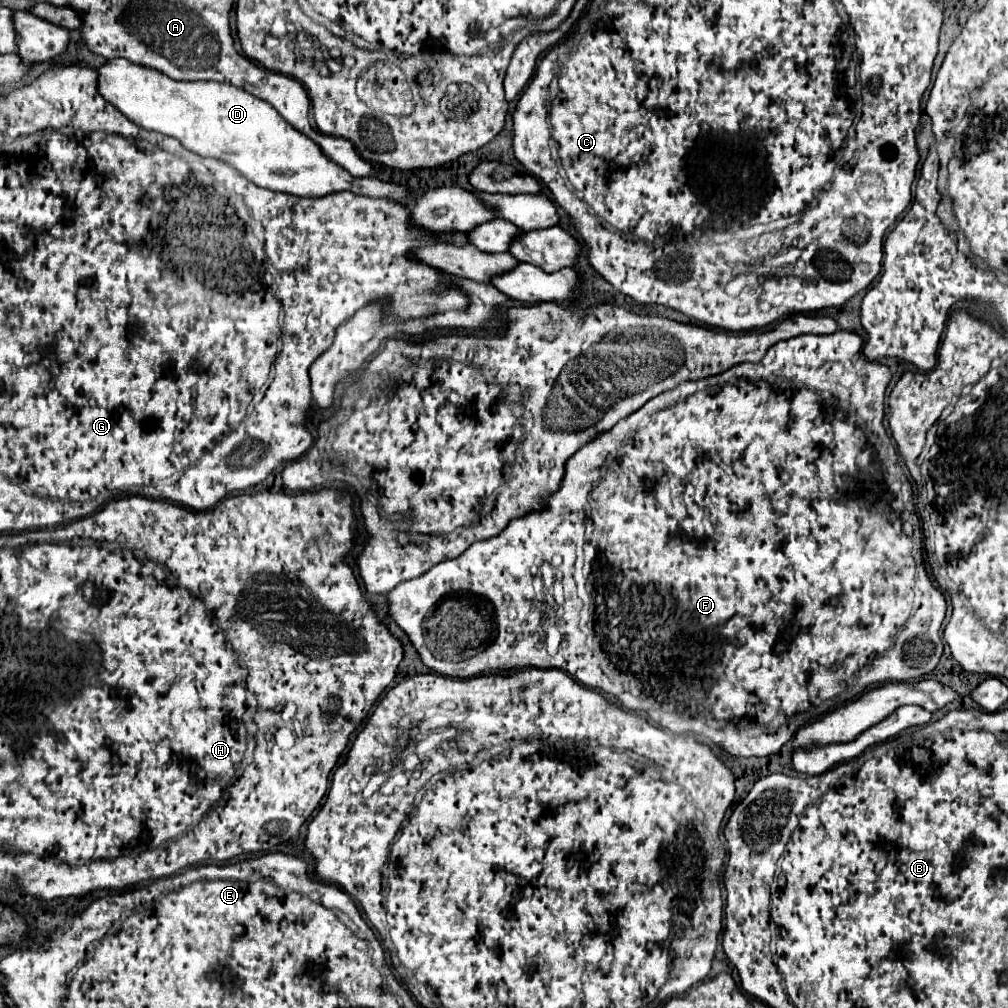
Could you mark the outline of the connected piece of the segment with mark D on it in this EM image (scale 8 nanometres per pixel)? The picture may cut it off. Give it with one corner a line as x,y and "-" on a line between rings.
117,58
117,60
107,60
107,64
99,68
99,92
107,102
111,102
117,110
121,110
137,126
177,138
183,144
183,148
199,156
225,162
227,166
235,168
247,180
251,180
261,188
269,188
269,190
277,190
293,196
309,196
309,198
319,198
319,196
327,196
341,190
349,190
359,196
389,198
399,202
411,196
411,190
403,184
383,182
373,176
371,178
351,176
339,164
329,162
329,158
323,156
321,148
317,148
313,140
305,138
301,132
289,126
285,118
281,118
279,112
275,112
275,108
271,108
267,102
261,102
259,98
255,98
253,94
237,86
221,84
221,82
177,82
153,68
137,66
129,60

